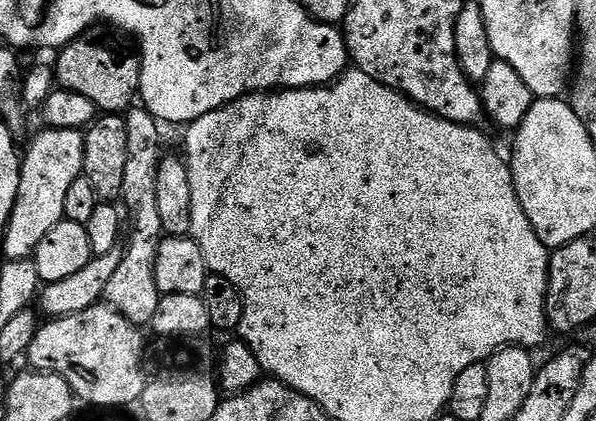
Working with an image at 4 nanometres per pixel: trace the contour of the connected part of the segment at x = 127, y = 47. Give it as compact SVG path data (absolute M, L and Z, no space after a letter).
M111 28L100 30L103 30L100 34L88 32L73 39L58 51L59 59L53 62L55 80L62 89L78 92L93 100L96 111L123 114L136 105L139 98L143 59L130 37Z

